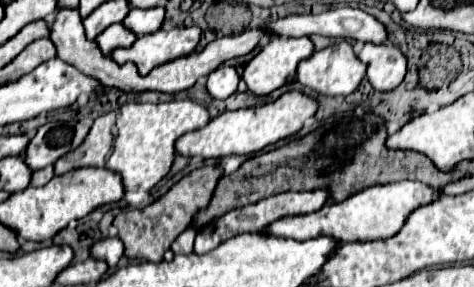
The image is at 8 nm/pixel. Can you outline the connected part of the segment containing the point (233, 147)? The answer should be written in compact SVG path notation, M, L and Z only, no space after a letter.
M290 90L290 92L284 92L278 100L270 104L220 114L206 128L194 130L178 138L176 152L182 156L202 156L202 158L224 158L230 154L248 156L248 154L260 152L262 148L270 144L276 144L278 140L294 136L304 126L304 122L316 114L316 110L318 110L316 98L300 90Z

